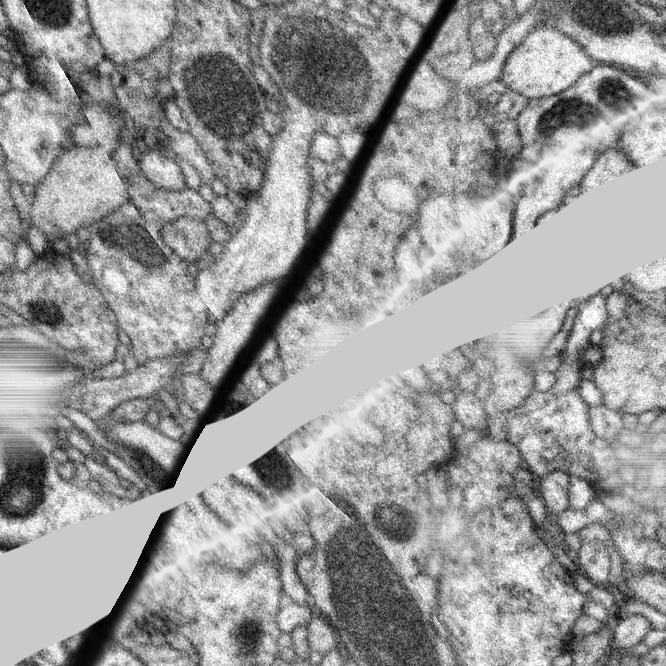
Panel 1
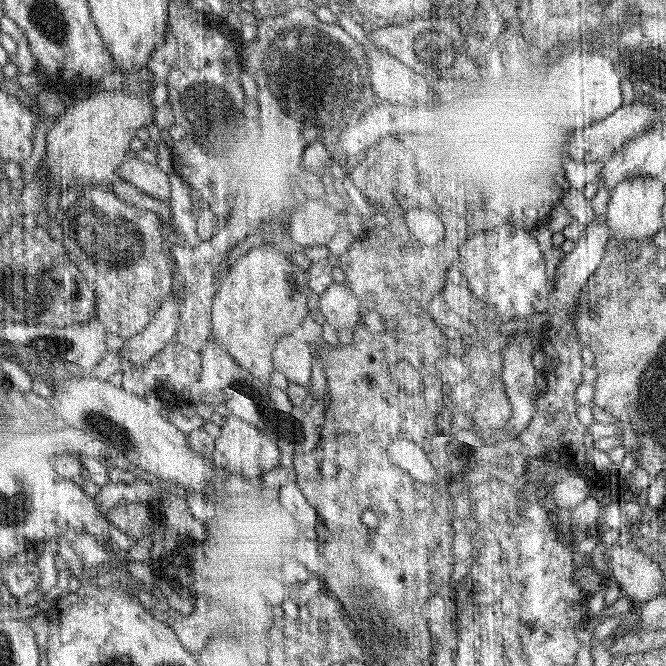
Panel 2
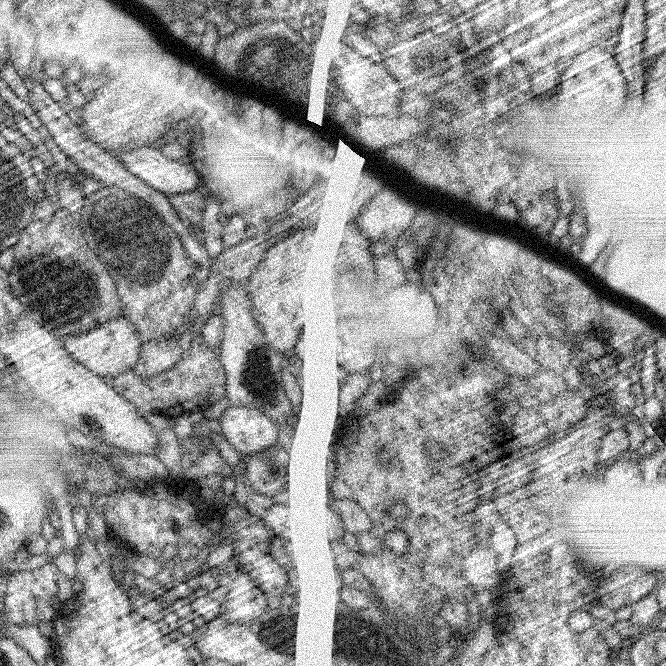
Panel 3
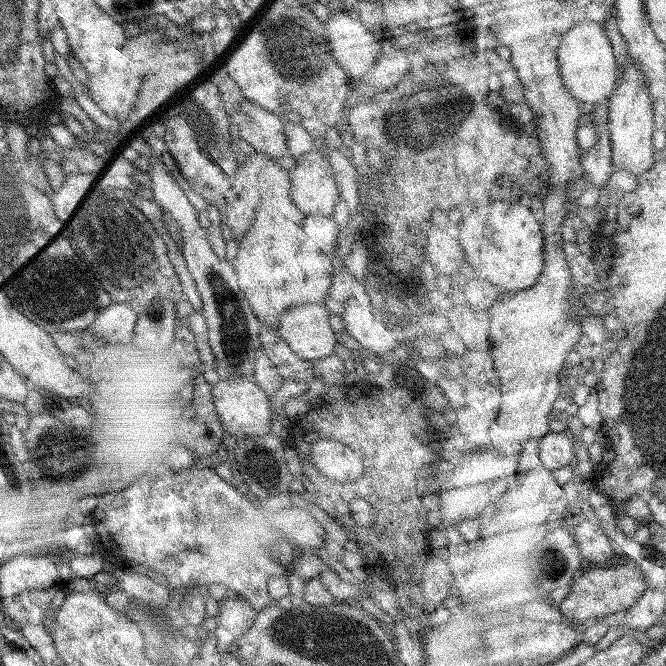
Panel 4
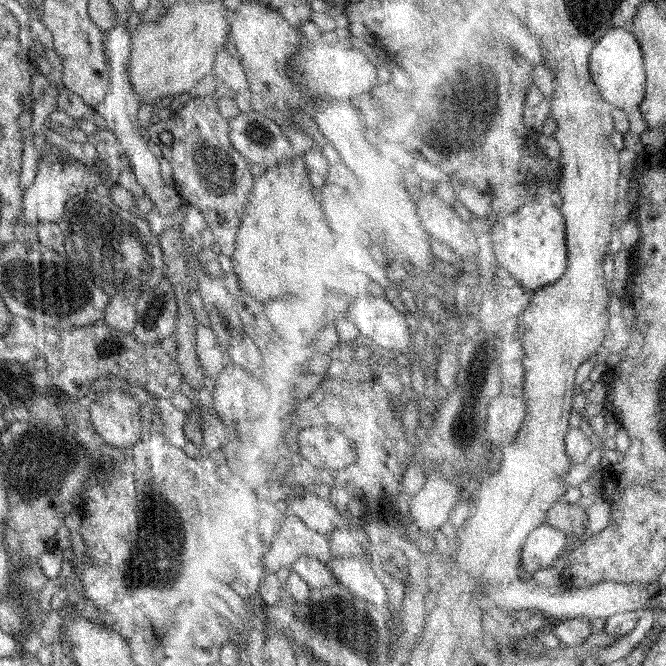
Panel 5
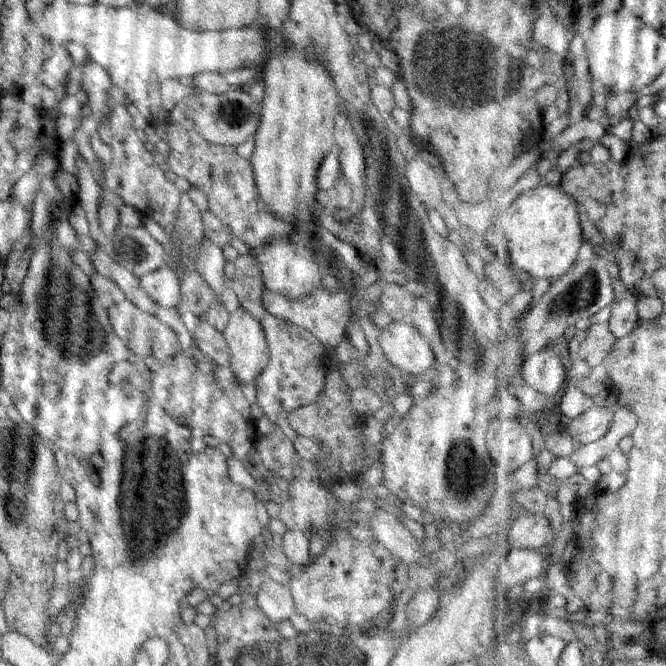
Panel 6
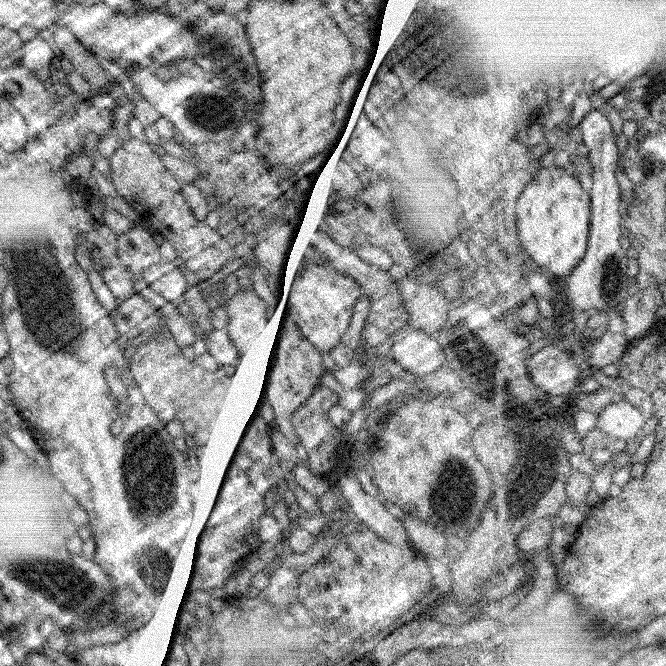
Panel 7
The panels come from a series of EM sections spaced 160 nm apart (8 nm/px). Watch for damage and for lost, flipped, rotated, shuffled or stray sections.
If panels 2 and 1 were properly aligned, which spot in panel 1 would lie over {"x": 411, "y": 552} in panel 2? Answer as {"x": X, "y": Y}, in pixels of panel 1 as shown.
{"x": 391, "y": 537}

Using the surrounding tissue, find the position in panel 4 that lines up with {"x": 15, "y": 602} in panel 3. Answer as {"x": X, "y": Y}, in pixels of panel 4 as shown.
{"x": 9, "y": 595}

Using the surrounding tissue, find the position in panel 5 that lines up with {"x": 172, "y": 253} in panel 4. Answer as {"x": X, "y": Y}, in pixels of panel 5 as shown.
{"x": 165, "y": 258}

